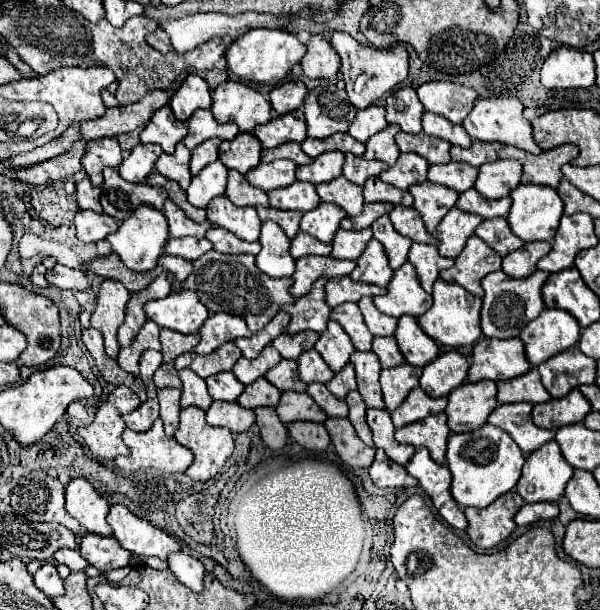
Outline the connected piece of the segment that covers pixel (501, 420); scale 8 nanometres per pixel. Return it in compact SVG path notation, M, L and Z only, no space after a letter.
M526 402L502 404L488 416L488 424L494 424L504 432L508 432L514 438L514 442L522 448L522 452L534 452L542 444L550 442L554 438L554 432L534 426L530 412L532 404Z

